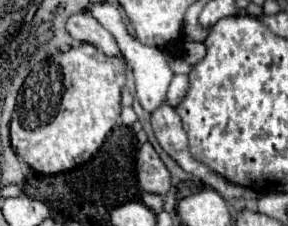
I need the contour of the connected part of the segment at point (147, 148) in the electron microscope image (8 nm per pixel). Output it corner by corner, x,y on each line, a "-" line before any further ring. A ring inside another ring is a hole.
144,143
138,151
136,177
146,193
164,195
170,189
170,173
150,143

